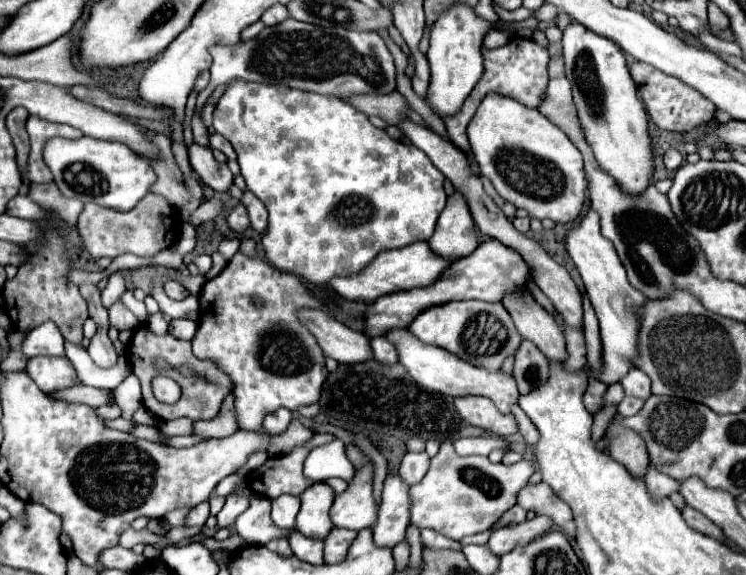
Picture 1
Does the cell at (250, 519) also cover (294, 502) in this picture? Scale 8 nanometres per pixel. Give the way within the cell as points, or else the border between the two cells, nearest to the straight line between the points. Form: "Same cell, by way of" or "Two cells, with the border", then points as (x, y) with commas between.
Two cells, with the border (270, 501), (270, 512), (272, 521), (278, 527), (281, 528), (295, 528)

